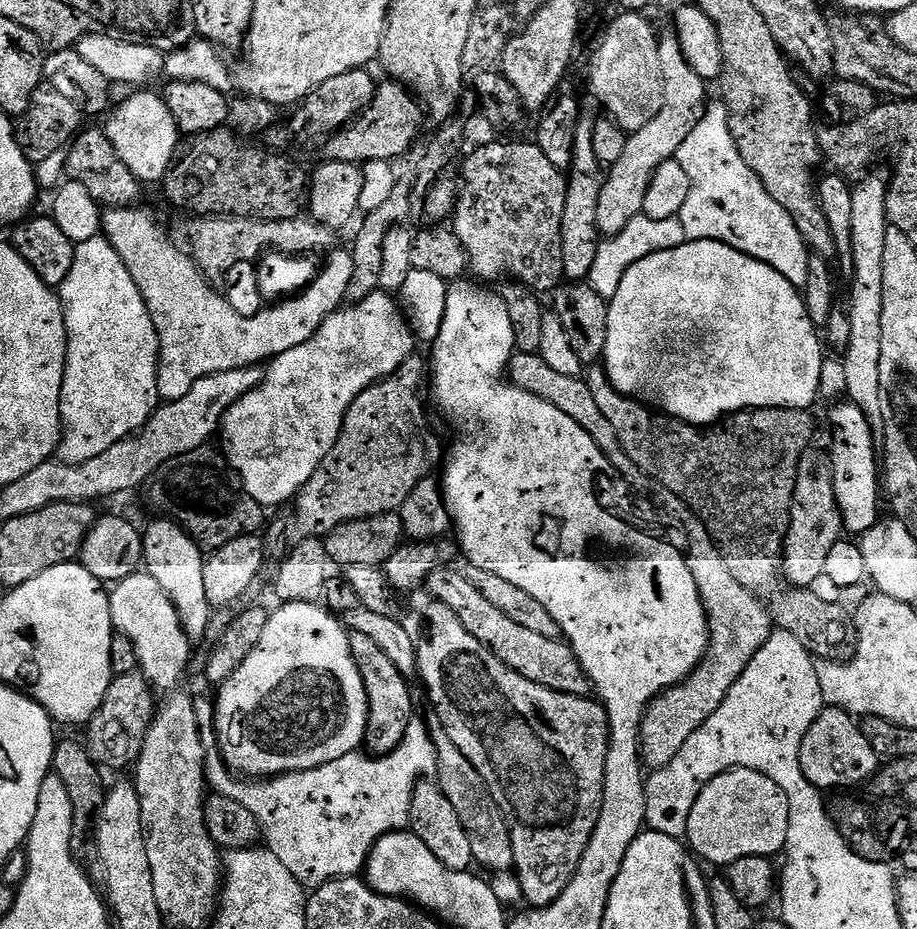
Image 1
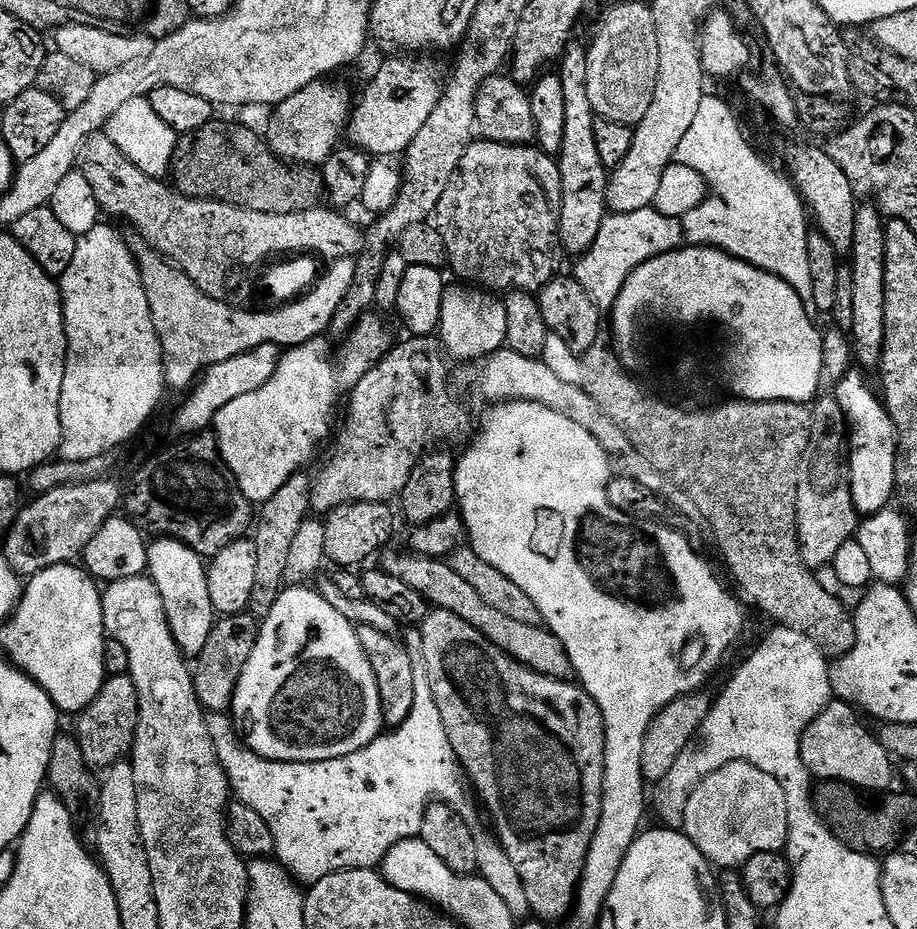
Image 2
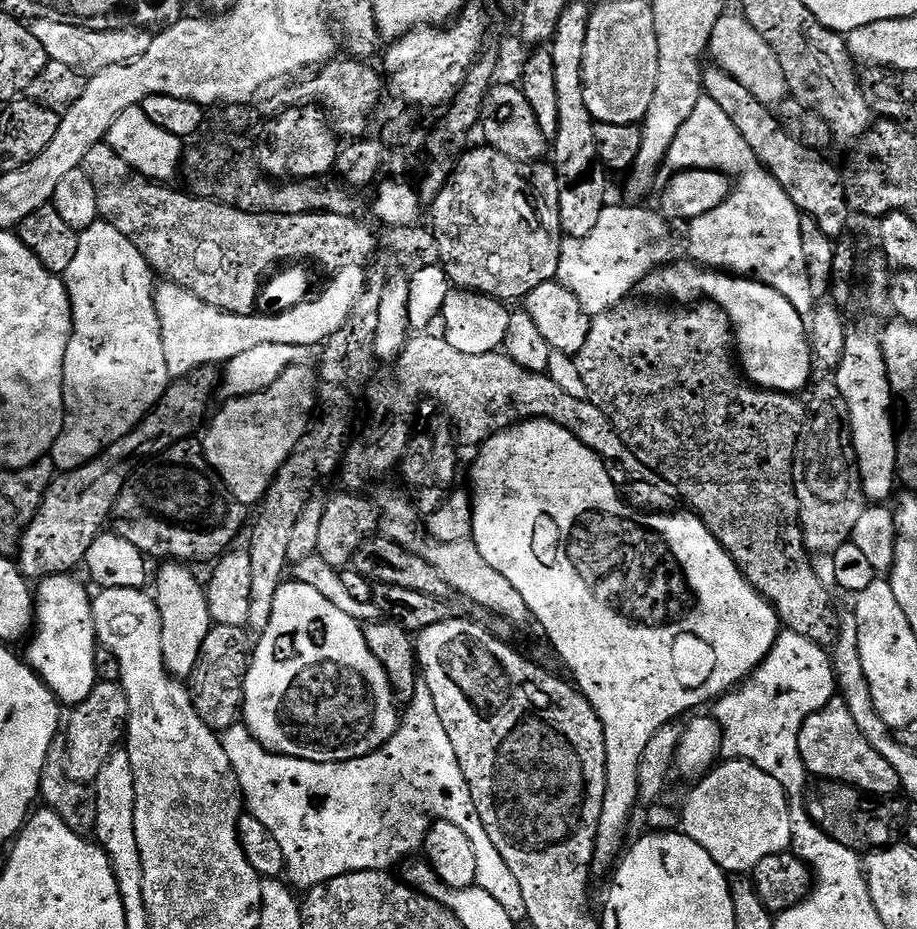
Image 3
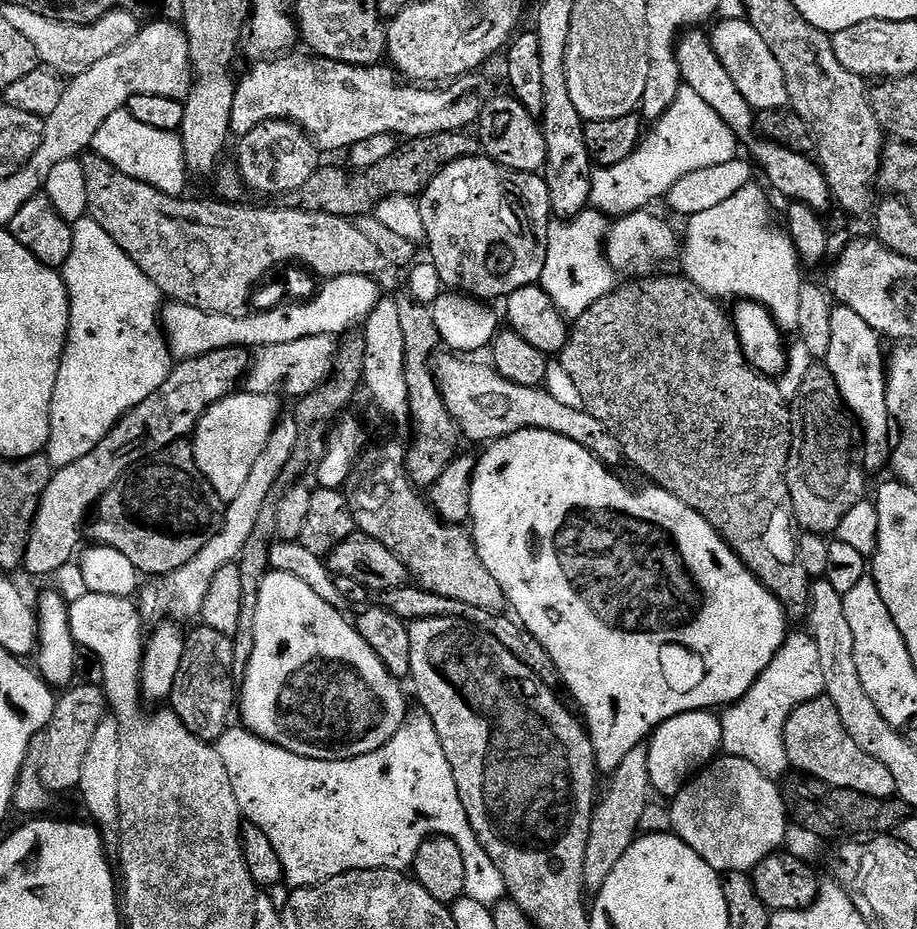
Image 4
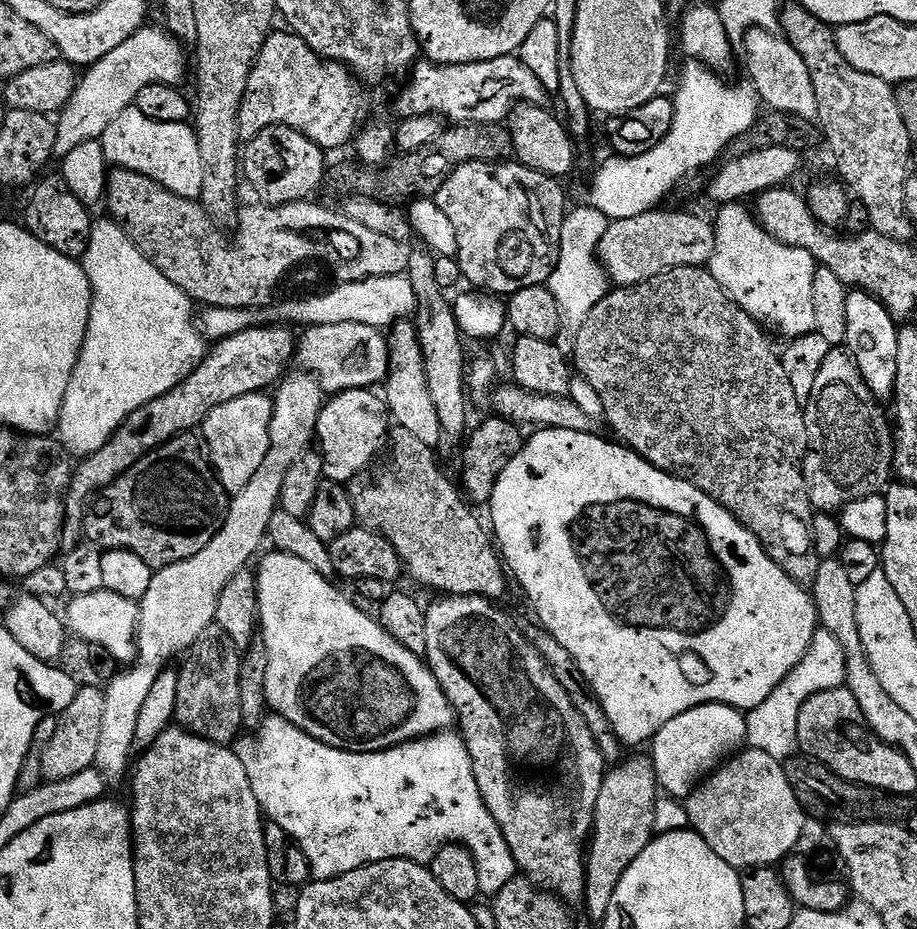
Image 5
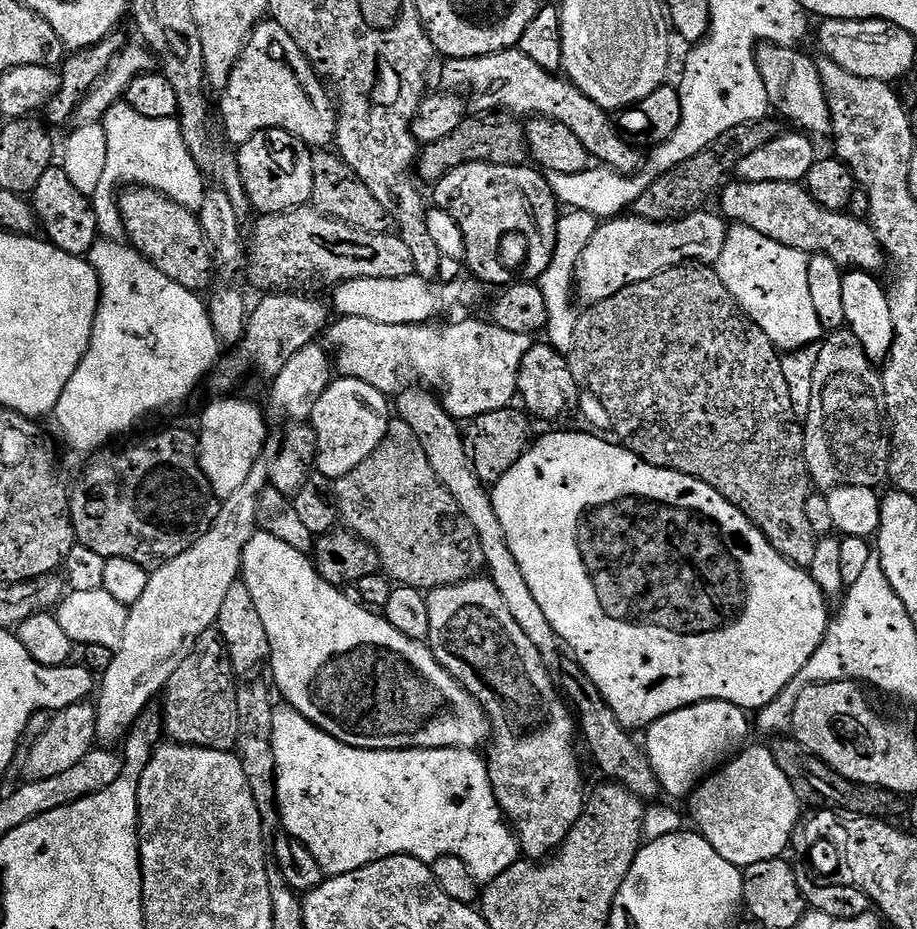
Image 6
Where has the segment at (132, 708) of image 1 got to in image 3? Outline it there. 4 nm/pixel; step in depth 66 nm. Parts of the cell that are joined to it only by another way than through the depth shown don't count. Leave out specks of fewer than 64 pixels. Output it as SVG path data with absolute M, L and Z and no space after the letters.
M97 683L97 686L81 704L71 709L72 717L67 717L68 744L64 748L64 769L70 778L79 784L91 785L99 774L100 765L110 752L117 747L116 739L121 739L122 729L128 718L128 703L124 689L119 683Z

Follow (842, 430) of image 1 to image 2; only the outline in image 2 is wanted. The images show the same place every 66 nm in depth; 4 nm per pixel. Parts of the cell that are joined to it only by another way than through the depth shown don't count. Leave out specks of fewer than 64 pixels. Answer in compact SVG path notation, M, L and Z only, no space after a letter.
M852 368L845 374L834 388L834 395L838 406L844 411L846 421L846 444L850 451L846 456L848 469L848 491L852 493L852 505L856 507L861 517L869 517L887 509L896 496L896 428L892 424L892 416L888 407L878 395L877 389L868 384L863 371Z

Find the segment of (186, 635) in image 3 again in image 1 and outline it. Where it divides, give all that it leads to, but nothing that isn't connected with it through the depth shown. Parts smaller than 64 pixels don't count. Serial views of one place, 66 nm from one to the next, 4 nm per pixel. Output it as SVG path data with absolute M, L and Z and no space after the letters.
M156 518L142 534L143 567L156 582L167 591L168 597L174 602L179 612L184 632L193 642L202 641L207 637L212 609L203 589L203 573L205 555L203 549L191 535L177 522L170 518Z

